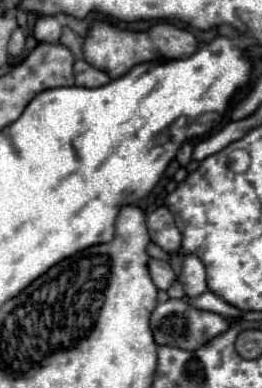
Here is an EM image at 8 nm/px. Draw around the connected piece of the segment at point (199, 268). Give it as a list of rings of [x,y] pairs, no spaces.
[[[181,254],[181,260],[183,260],[183,272],[179,276],[179,282],[189,298],[197,298],[203,292],[207,292],[205,266],[195,254]]]

